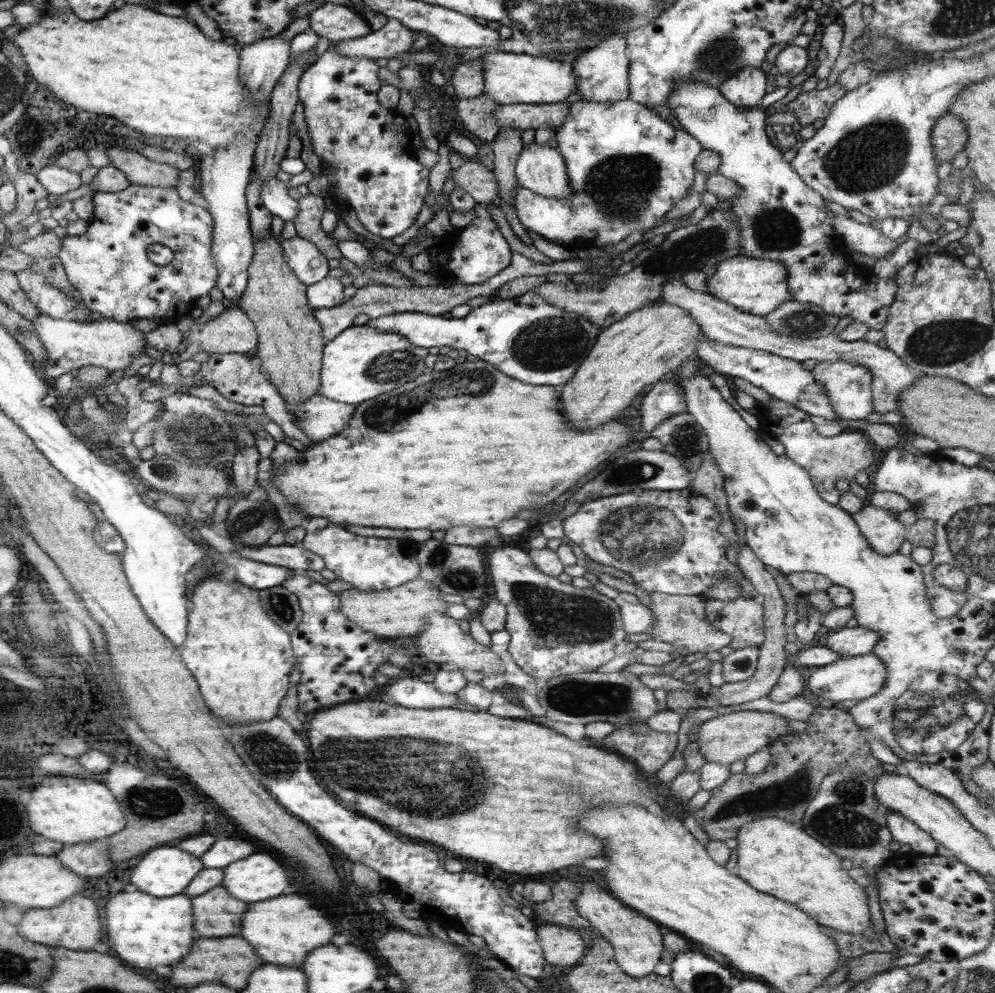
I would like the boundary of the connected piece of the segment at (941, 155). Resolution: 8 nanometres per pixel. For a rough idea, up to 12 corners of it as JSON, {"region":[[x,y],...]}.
{"region":[[950,112],[931,130],[939,164],[968,142],[966,125]]}

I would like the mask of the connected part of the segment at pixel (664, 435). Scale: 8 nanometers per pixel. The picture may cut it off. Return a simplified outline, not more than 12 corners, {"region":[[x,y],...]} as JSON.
{"region":[[690,414],[666,418],[650,436],[694,478],[709,450],[706,431]]}

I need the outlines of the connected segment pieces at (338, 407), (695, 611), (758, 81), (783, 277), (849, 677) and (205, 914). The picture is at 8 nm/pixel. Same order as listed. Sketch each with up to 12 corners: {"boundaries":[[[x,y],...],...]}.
{"boundaries":[[[320,394],[287,404],[315,443],[342,432],[356,411]],[[648,592],[646,633],[676,648],[676,660],[729,646],[705,619],[700,596]],[[742,67],[719,91],[739,107],[759,106],[767,74]],[[783,262],[716,264],[710,296],[764,317],[792,301]],[[874,653],[806,673],[806,691],[831,706],[876,696],[887,668]],[[216,886],[194,897],[198,934],[236,936],[249,902]]]}

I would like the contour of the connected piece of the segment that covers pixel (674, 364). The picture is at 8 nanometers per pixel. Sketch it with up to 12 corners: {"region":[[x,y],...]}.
{"region":[[660,301],[601,328],[562,414],[614,420],[696,357],[703,330]]}

